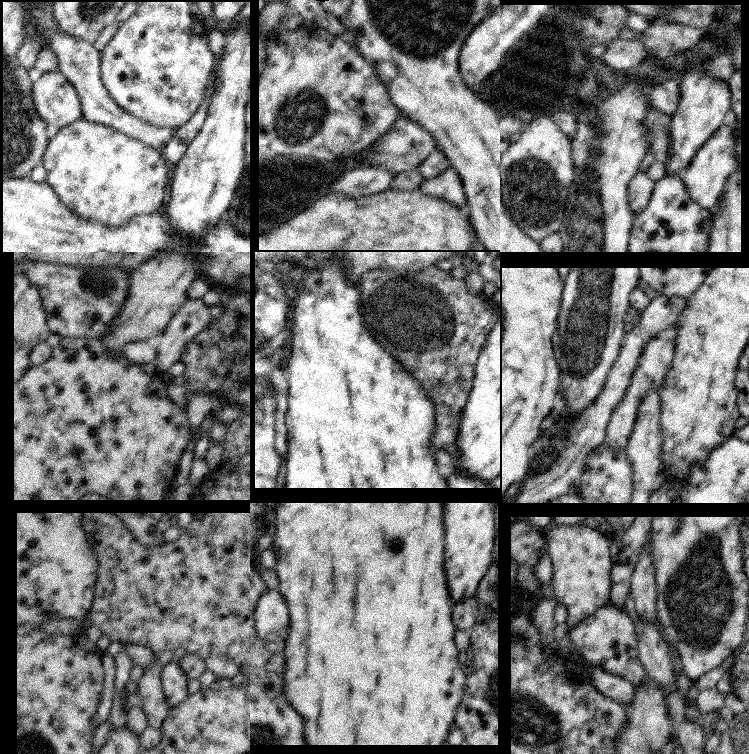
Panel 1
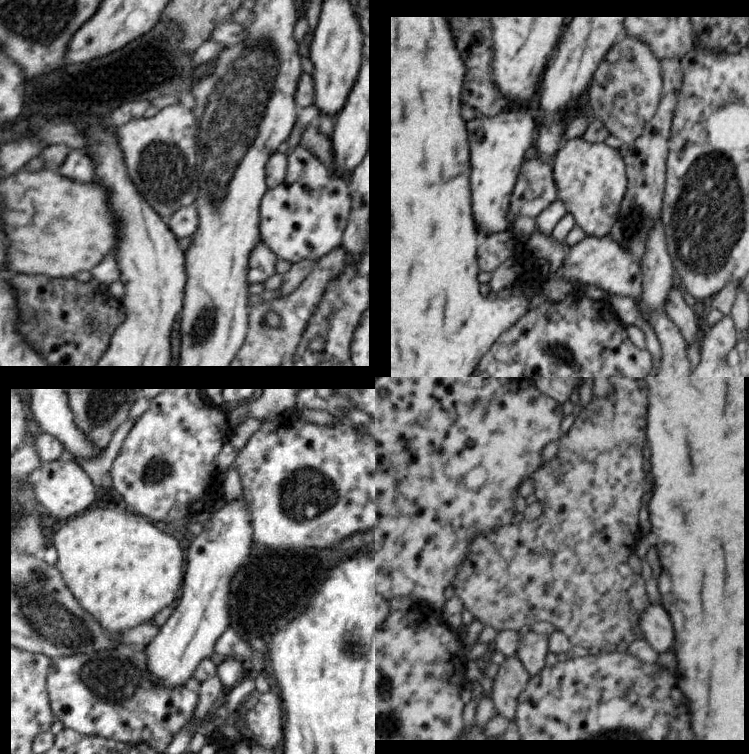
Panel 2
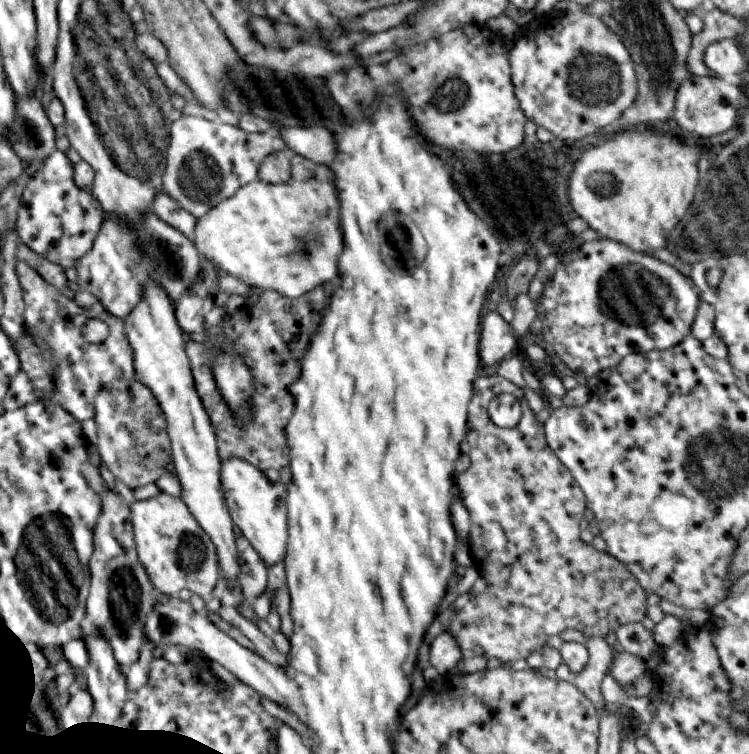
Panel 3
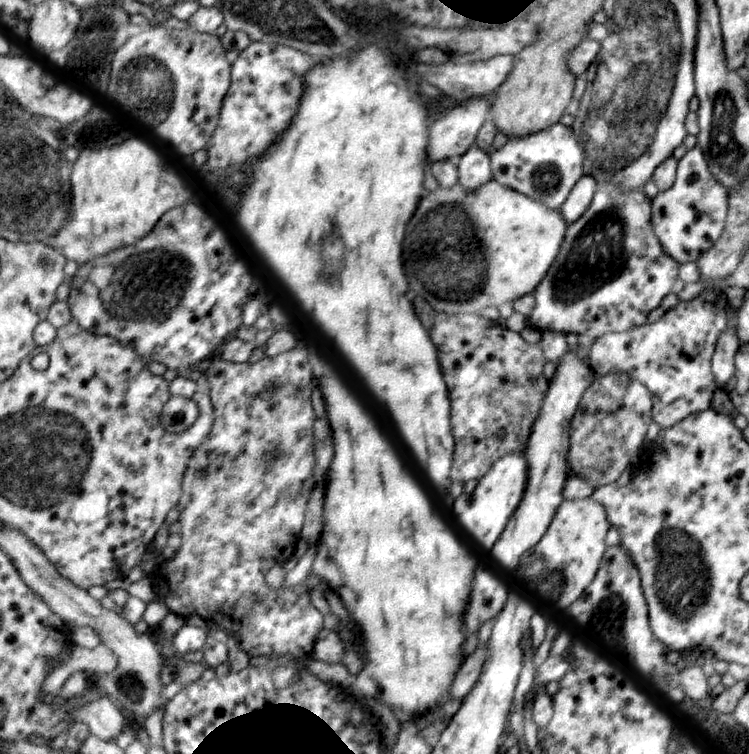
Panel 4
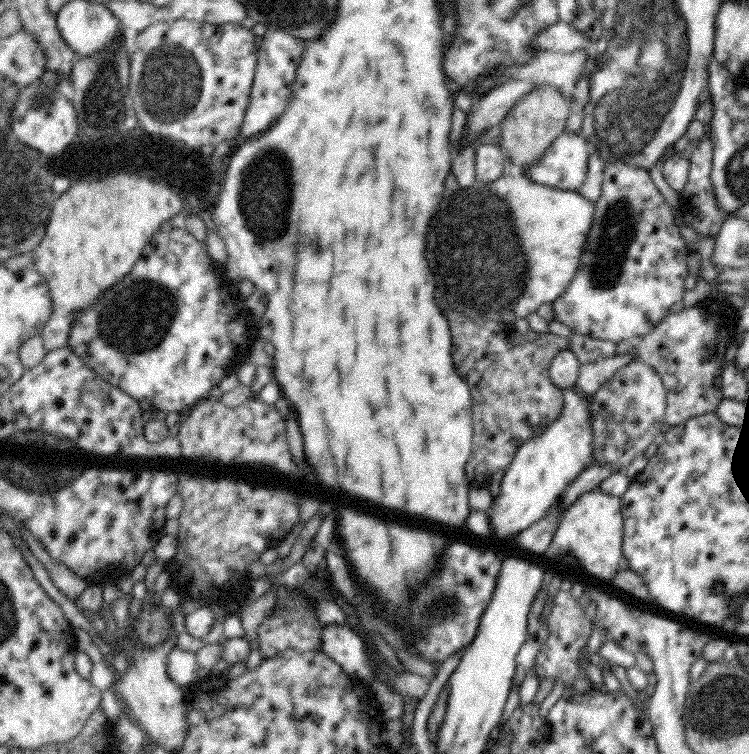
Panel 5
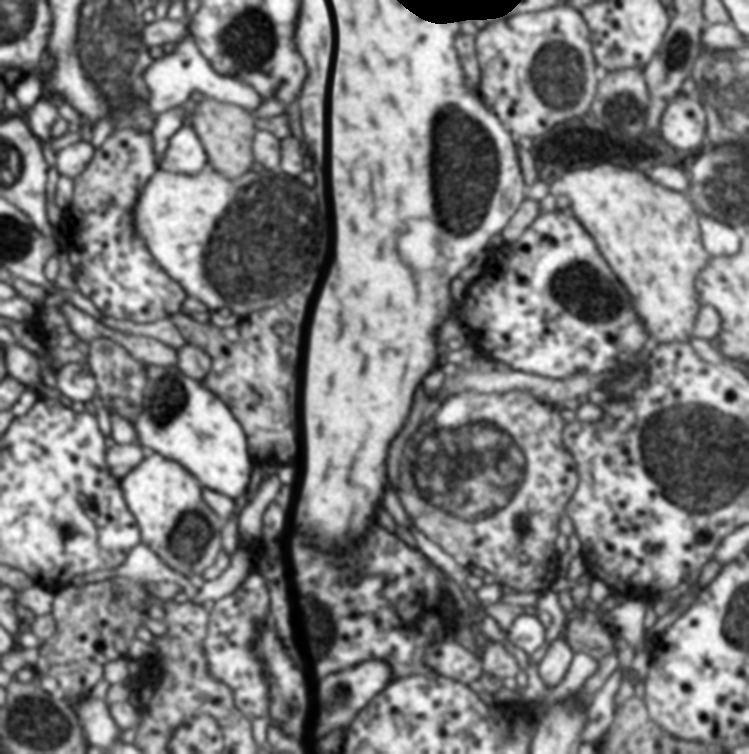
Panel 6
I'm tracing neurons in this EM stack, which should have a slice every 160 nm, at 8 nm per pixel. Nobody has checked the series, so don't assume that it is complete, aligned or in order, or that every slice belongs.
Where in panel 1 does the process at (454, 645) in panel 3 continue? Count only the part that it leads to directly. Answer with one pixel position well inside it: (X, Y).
(270, 613)

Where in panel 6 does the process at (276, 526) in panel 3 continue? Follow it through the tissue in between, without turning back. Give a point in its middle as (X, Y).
(182, 421)

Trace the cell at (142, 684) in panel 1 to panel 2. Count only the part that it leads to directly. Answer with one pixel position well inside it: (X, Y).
(510, 678)

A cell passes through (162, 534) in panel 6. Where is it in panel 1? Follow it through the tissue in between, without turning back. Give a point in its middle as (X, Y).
(581, 560)

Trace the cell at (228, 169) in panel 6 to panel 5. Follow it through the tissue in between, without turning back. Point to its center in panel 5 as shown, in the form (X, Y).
(534, 121)

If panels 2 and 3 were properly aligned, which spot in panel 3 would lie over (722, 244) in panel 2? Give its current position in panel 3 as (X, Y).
(42, 605)

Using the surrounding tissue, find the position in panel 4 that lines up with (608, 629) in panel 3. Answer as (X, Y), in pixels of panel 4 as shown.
(147, 622)

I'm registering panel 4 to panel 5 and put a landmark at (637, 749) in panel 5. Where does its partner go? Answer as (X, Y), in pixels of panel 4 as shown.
(654, 742)

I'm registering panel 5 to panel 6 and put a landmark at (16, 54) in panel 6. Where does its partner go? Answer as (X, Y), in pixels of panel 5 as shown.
(738, 59)

